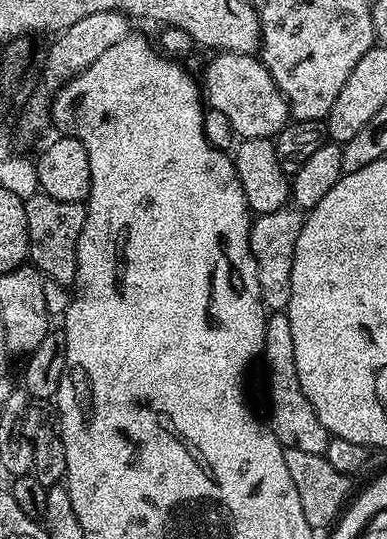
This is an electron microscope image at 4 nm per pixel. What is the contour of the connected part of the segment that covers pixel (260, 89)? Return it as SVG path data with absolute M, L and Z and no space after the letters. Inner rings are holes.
M216 52L215 57L207 65L207 74L201 77L201 89L205 94L205 101L211 105L231 124L231 129L239 133L240 138L244 137L270 137L274 138L276 133L283 130L283 126L289 121L289 106L283 92L273 83L273 77L258 56L249 53L225 53Z

